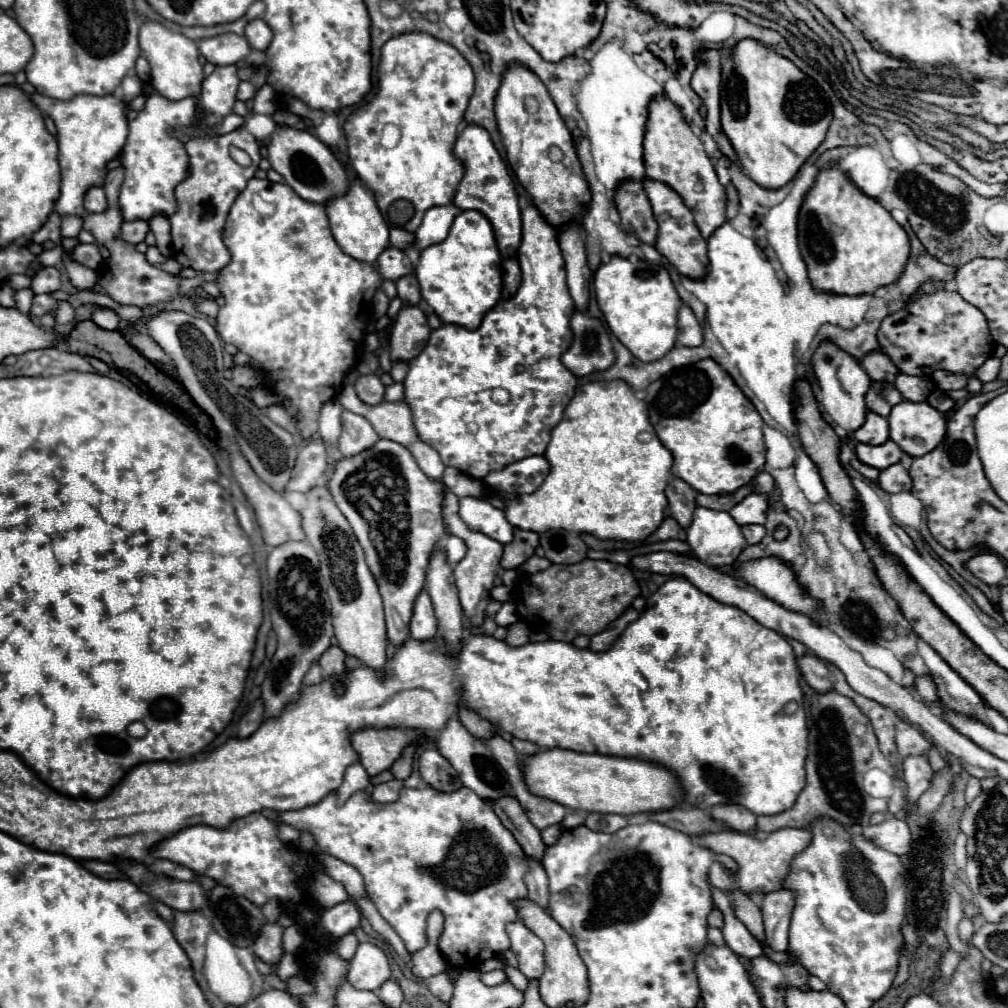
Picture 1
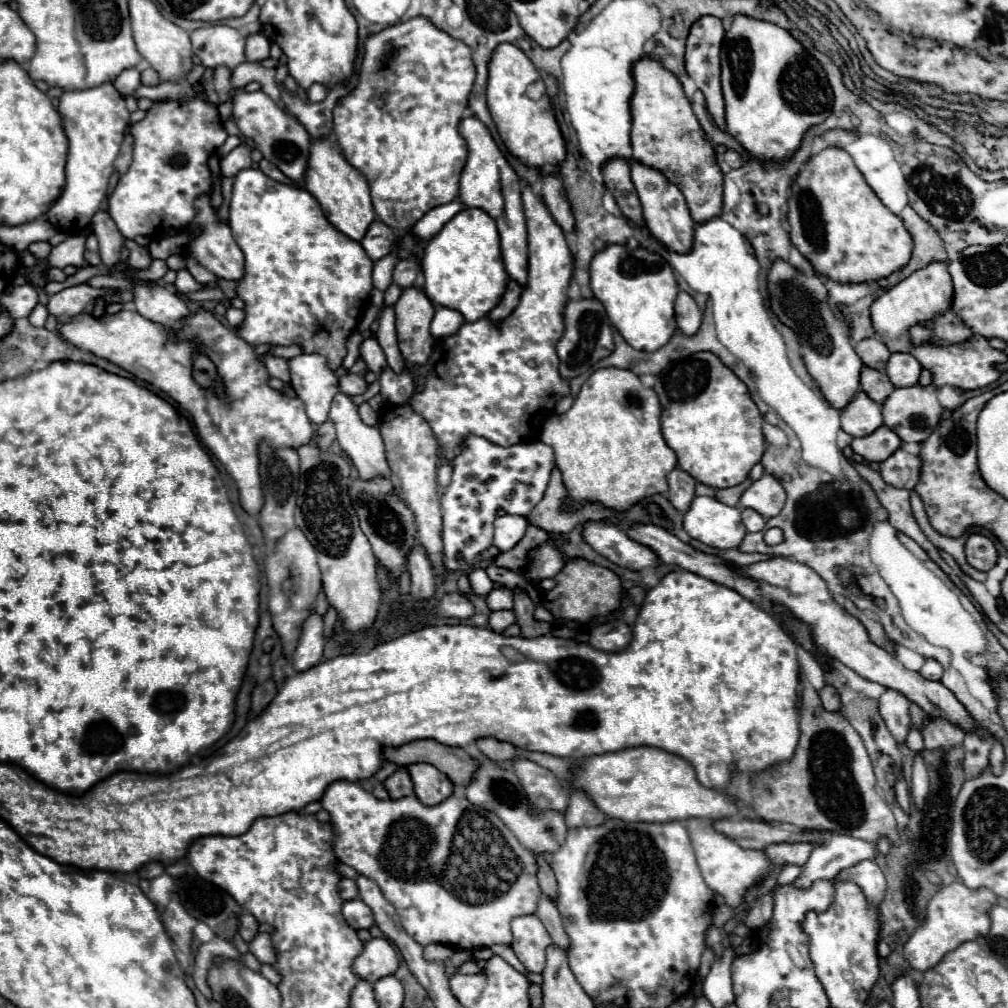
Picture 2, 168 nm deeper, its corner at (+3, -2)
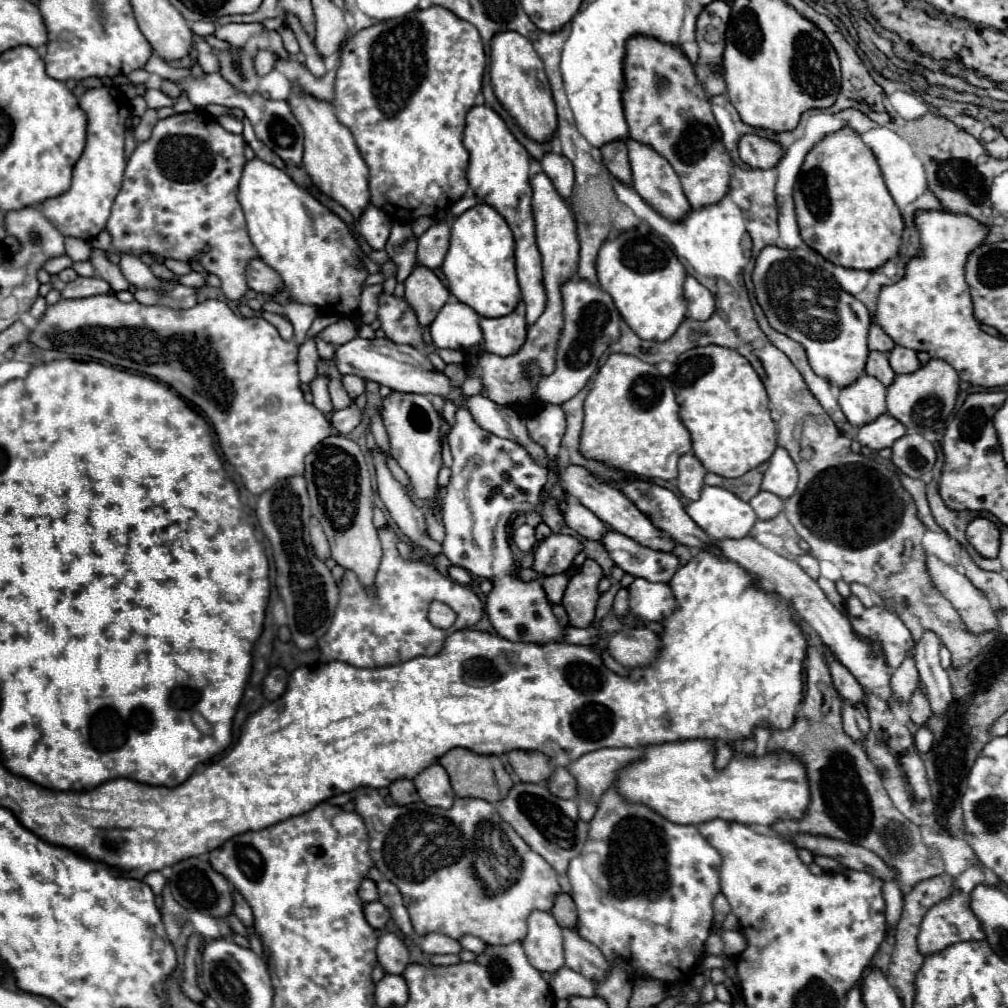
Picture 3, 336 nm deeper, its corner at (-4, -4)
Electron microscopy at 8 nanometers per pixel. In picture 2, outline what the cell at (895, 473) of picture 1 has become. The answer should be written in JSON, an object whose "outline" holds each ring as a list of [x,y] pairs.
{"outline":[[[901,447],[881,463],[881,475],[885,483],[901,489],[913,489],[919,481],[921,473],[921,459],[919,455],[911,455]]]}

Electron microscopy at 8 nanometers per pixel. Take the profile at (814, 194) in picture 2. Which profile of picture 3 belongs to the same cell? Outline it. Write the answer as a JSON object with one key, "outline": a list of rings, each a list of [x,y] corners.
{"outline":[[[848,127],[828,135],[806,155],[794,185],[794,205],[804,243],[834,265],[874,271],[894,259],[902,247],[900,209],[882,181],[874,155]]]}

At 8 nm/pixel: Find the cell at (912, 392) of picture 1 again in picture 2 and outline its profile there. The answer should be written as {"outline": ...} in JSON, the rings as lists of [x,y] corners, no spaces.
{"outline":[[[891,353],[885,371],[895,387],[909,387],[917,385],[921,363],[909,353]]]}

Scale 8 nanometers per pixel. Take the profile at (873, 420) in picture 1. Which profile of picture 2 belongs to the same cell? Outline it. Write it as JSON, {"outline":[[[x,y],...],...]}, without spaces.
{"outline":[[[857,391],[857,395],[841,409],[841,429],[853,437],[865,437],[881,425],[881,405],[865,391]]]}

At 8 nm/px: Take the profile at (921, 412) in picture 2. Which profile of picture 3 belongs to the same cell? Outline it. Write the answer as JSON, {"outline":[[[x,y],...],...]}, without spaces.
{"outline":[[[930,359],[928,365],[918,369],[918,373],[898,375],[894,379],[894,385],[888,387],[888,413],[898,419],[910,433],[938,433],[946,427],[946,419],[956,405],[958,383],[958,373],[948,363]]]}

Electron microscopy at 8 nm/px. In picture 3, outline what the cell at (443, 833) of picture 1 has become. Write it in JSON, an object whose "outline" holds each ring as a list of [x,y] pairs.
{"outline":[[[372,787],[356,789],[352,801],[356,813],[366,823],[374,867],[400,889],[416,935],[424,937],[428,933],[440,933],[452,939],[474,935],[488,945],[508,945],[524,941],[526,919],[532,911],[550,911],[554,893],[560,889],[556,871],[538,857],[538,853],[534,853],[522,837],[502,821],[502,817],[498,817],[492,803],[456,797],[450,809],[434,809],[422,801],[412,805],[386,805]]]}

